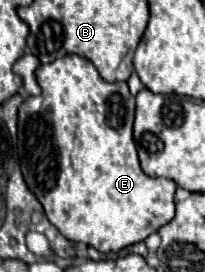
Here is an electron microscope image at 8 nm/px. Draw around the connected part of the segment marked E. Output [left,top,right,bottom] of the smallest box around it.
[17,56,177,254]

